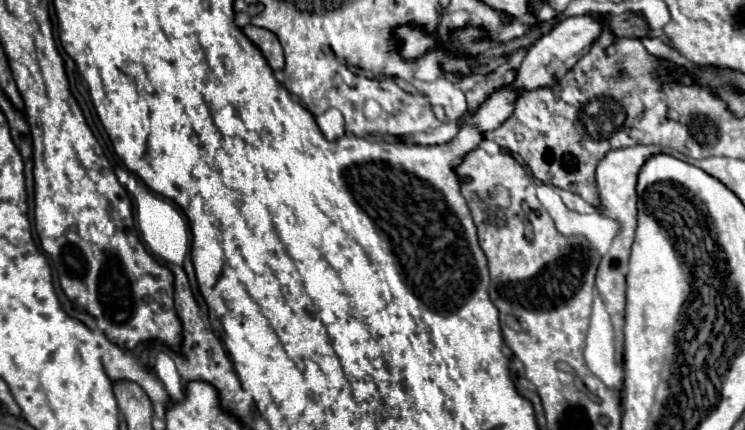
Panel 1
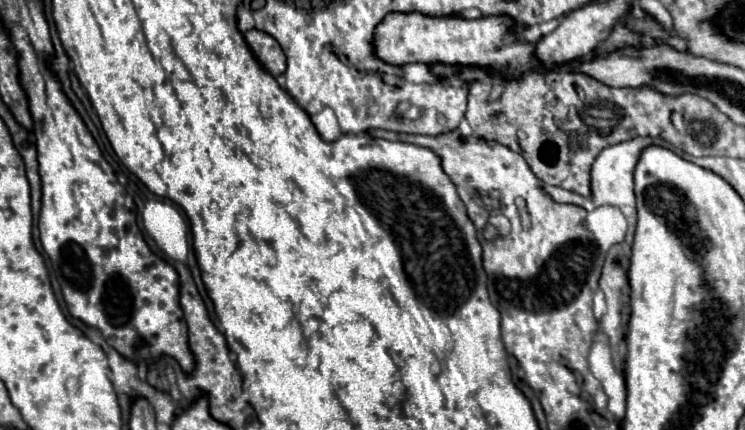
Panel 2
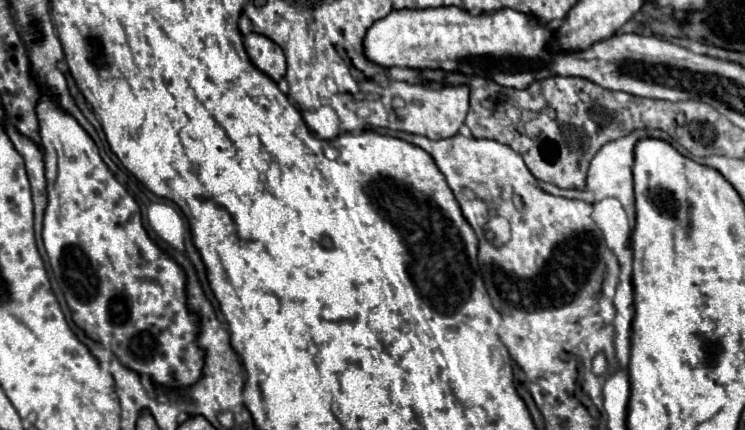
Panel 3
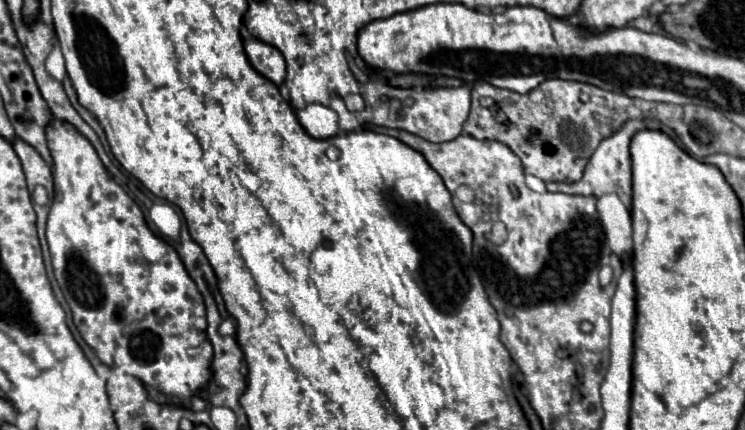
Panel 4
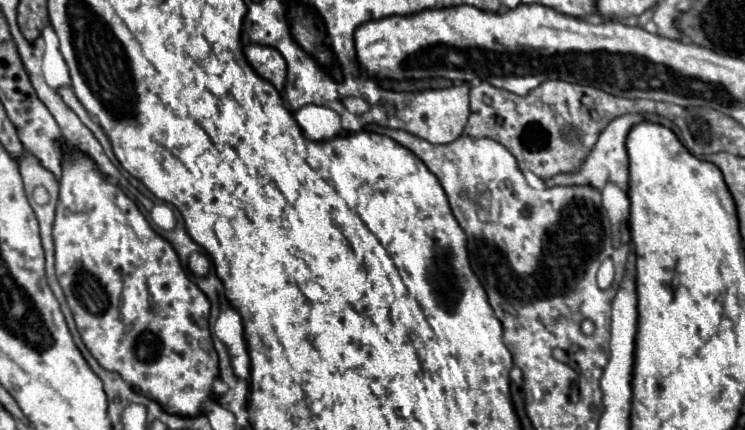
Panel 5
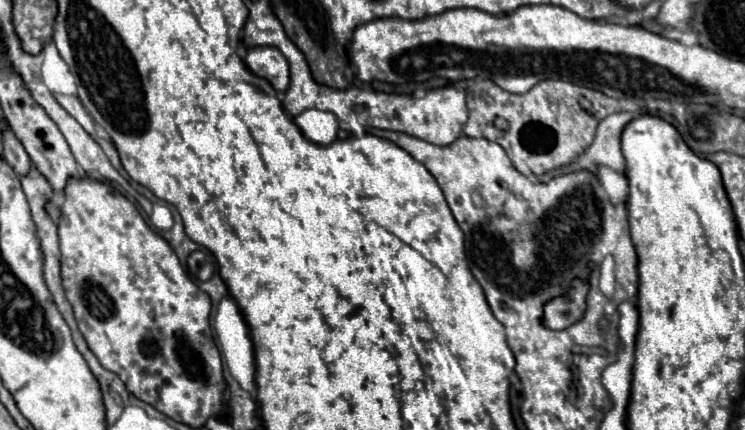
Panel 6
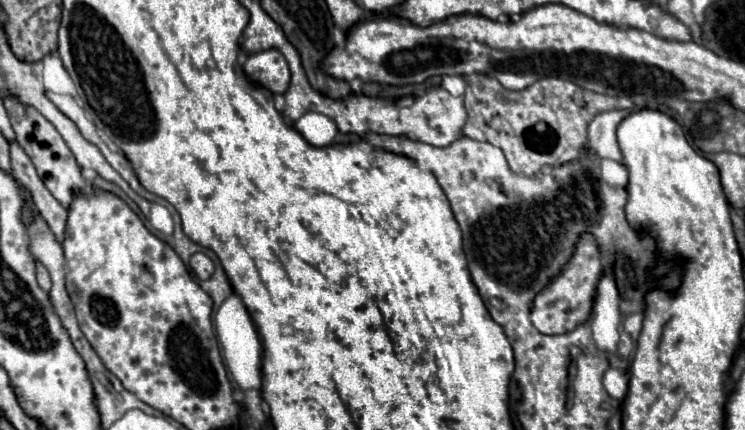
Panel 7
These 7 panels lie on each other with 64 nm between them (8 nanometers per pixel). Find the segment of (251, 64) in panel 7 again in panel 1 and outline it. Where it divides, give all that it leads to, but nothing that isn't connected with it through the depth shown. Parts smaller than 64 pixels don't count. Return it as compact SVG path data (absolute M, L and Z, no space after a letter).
M252 24L244 26L242 32L262 52L262 56L266 58L266 62L270 64L272 70L282 70L284 68L284 52L282 52L282 46L272 32L268 32L264 28L258 28L258 26L252 26Z

